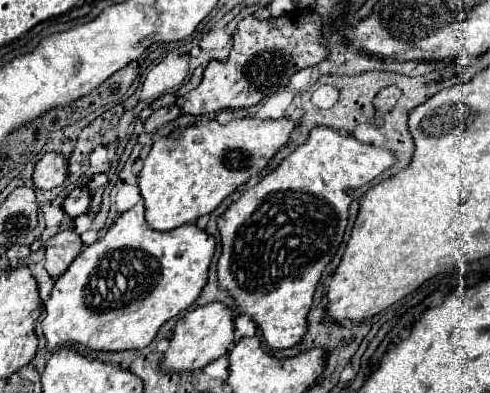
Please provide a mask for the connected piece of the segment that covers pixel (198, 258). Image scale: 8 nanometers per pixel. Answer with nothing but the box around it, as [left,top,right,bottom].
[42,200,216,352]

